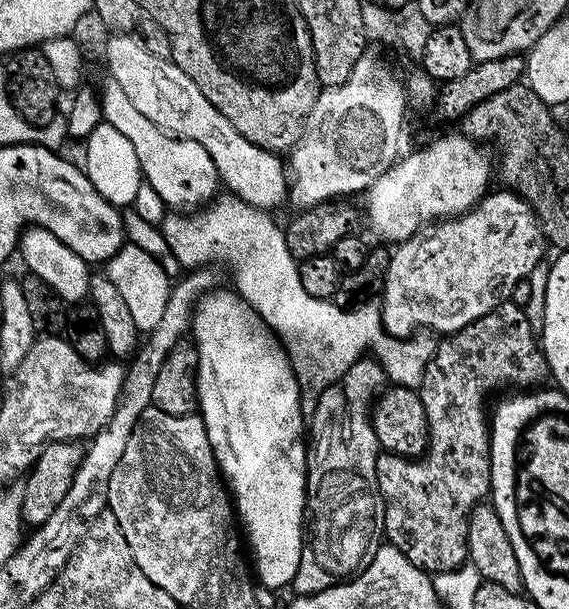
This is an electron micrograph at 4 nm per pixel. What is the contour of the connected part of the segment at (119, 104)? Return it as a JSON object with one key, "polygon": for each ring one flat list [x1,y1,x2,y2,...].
{"polygon":[[112,81,106,82,105,88,100,88,101,114,104,122,109,123,135,148,135,157,139,157,141,174,144,182,162,199,163,202,177,213,193,213,206,206,218,194,219,180,215,161,211,161,211,153,199,145,199,141,179,139,169,134,162,127,156,127,131,101,127,93,119,89,119,85]]}

